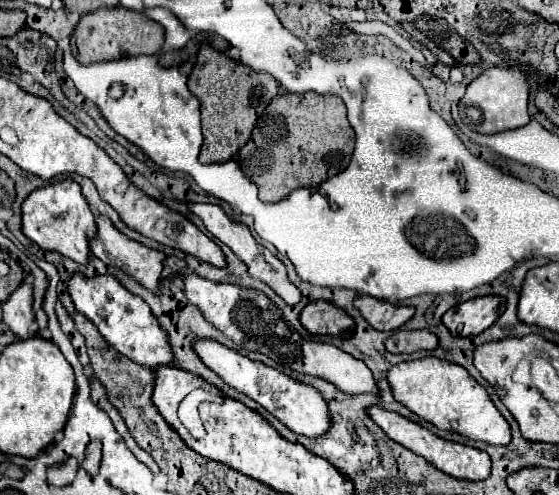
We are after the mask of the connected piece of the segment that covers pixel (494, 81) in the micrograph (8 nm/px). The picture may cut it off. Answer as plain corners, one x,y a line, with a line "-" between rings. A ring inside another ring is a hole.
490,67
472,79
466,87
464,97
458,103
462,121
476,133
500,133
508,129
518,129
530,121
528,115
528,83
524,73
514,69

